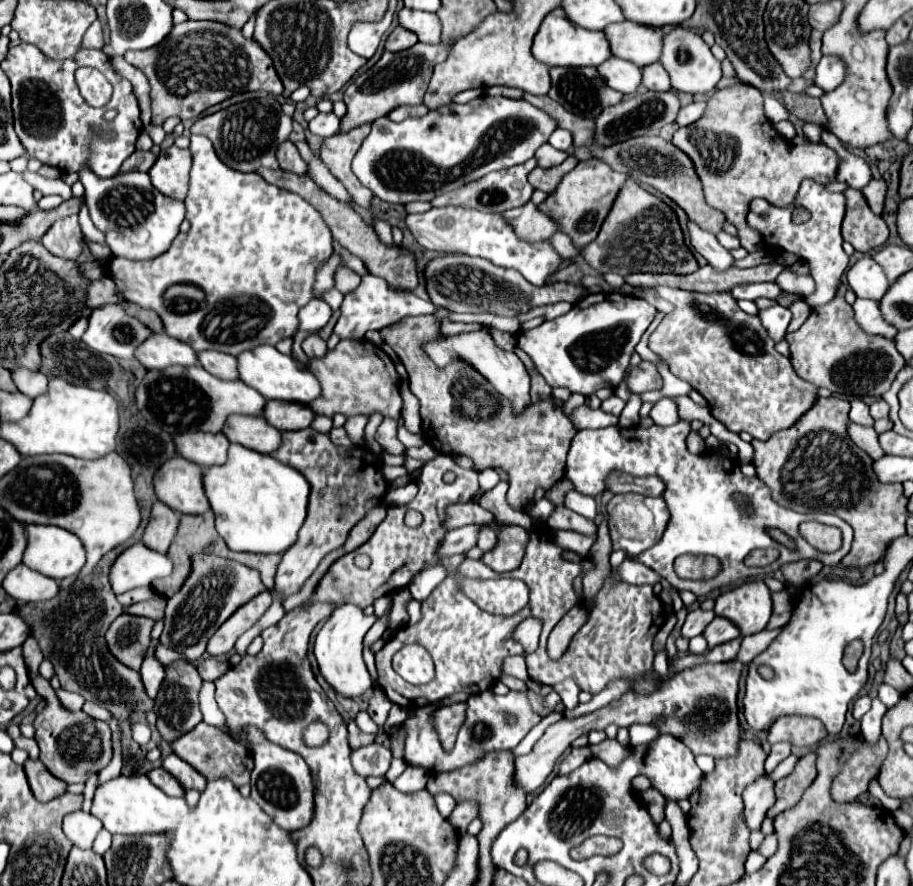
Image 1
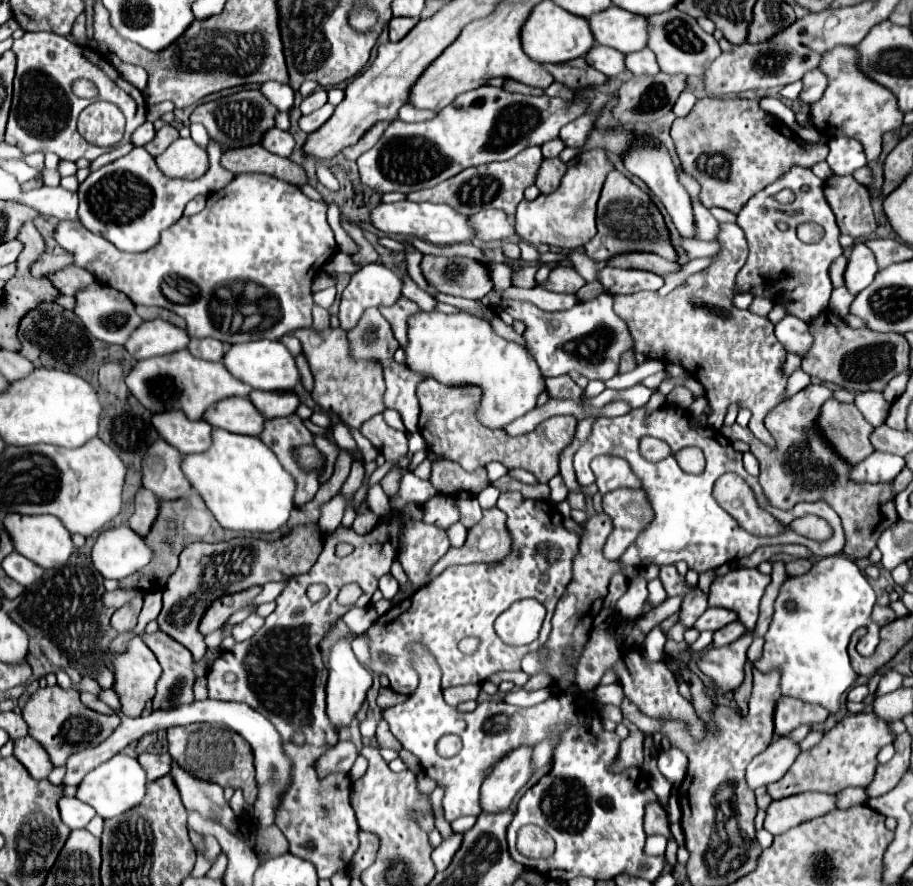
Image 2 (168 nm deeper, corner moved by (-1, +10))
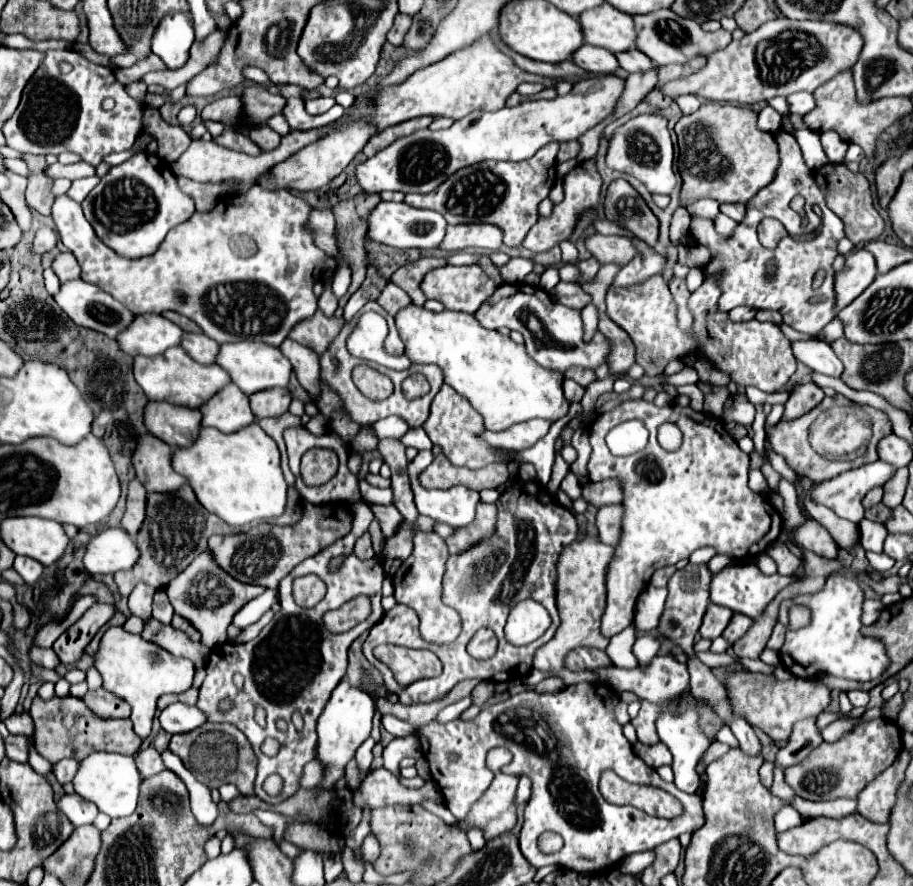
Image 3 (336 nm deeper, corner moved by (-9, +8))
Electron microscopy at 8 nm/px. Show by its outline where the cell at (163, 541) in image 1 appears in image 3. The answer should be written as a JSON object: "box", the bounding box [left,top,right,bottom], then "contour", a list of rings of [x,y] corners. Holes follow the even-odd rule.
{"box":[120,480,146,538],"contour":[[[130,480],[128,496],[126,496],[126,512],[122,516],[120,528],[124,528],[132,538],[138,534],[138,528],[146,516],[146,488],[138,480]]]}

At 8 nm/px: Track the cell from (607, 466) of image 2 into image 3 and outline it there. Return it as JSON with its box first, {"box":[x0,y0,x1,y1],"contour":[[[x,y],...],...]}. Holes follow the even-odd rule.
{"box":[582,480,622,508],"contour":[[[618,480],[588,482],[588,484],[582,484],[582,498],[596,508],[602,508],[608,504],[620,504],[622,488],[620,488]]]}

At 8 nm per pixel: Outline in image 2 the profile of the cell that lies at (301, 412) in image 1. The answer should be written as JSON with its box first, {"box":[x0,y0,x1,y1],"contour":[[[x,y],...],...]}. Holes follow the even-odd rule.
{"box":[250,390,300,420],"contour":[[[252,390],[250,402],[270,420],[280,416],[290,416],[300,406],[300,400],[294,392],[264,392],[264,390]]]}

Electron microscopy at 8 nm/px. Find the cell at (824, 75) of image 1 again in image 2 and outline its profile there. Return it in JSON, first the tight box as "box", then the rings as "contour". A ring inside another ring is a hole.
{"box":[800,68,828,104],"contour":[[[814,68],[814,70],[806,72],[802,82],[804,82],[804,88],[800,92],[800,98],[804,102],[808,102],[808,104],[812,104],[818,98],[822,98],[822,94],[824,94],[824,90],[828,86],[828,78],[826,78],[826,74],[820,68]]]}

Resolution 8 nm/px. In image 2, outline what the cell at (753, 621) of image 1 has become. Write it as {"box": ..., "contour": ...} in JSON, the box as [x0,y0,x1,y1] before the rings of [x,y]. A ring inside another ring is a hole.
{"box":[708,568,770,630],"contour":[[[736,568],[720,576],[710,586],[708,604],[728,608],[738,614],[738,620],[752,630],[758,620],[758,604],[770,582],[770,576],[756,568]]]}

